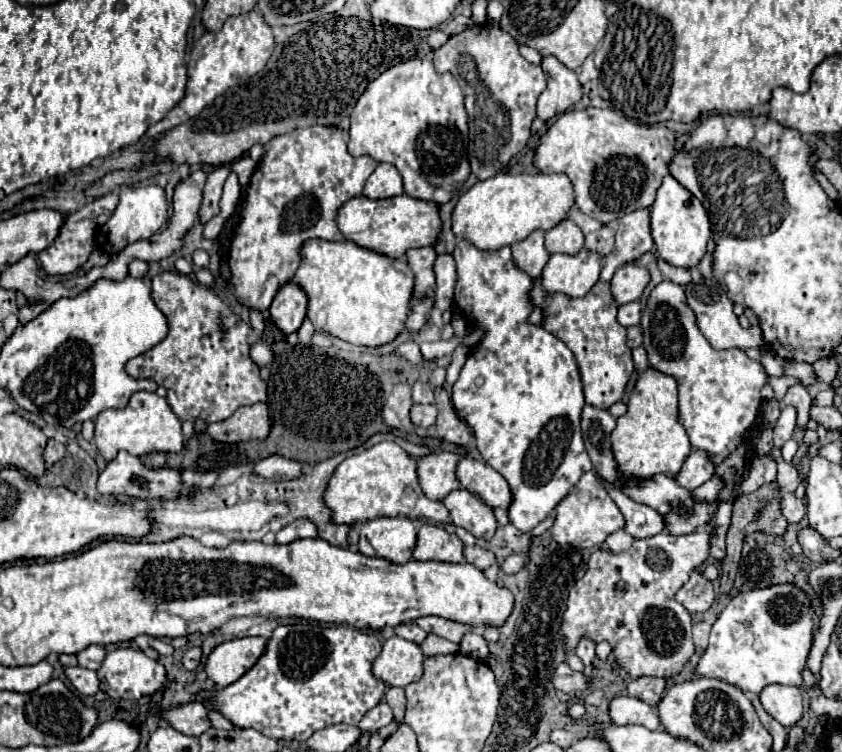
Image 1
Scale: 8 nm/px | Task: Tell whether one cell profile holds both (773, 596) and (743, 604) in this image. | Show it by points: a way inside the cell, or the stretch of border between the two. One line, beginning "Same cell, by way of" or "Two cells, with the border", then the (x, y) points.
Same cell, by way of (751, 604)

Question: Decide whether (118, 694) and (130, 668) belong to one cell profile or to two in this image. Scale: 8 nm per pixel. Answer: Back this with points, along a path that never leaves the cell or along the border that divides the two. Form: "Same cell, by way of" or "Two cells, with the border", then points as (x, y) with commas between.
Same cell, by way of (126, 681)

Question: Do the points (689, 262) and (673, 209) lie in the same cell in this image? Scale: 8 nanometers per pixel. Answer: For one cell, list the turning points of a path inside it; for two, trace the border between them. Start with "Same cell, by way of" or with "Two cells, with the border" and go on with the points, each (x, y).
Same cell, by way of (688, 262)

